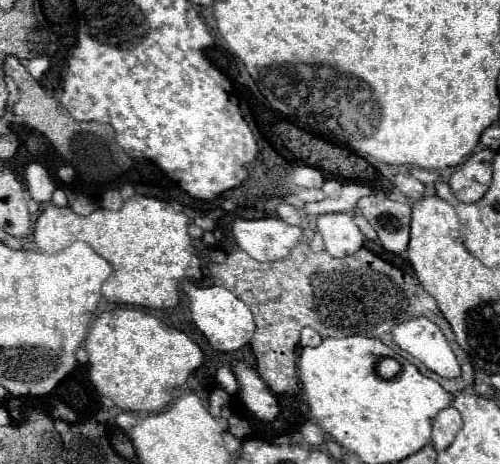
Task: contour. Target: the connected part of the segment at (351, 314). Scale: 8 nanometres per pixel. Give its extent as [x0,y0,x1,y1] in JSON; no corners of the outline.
[210,242,466,394]

